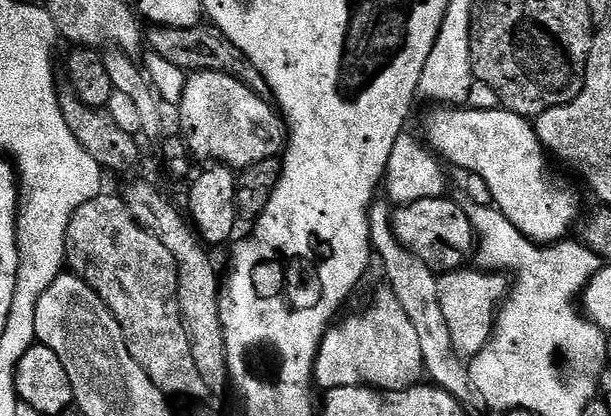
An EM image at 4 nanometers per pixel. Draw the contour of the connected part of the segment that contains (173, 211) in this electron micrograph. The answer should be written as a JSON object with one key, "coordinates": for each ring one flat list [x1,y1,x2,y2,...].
{"coordinates":[[135,182,125,193,125,201,134,218,167,245,179,265,179,313,183,315,187,334,191,337,197,370,201,372,208,388,228,385,227,340,219,307,221,274,215,271,215,266,207,255,208,247,200,240,184,211,182,214,157,187,150,186,147,182]]}

